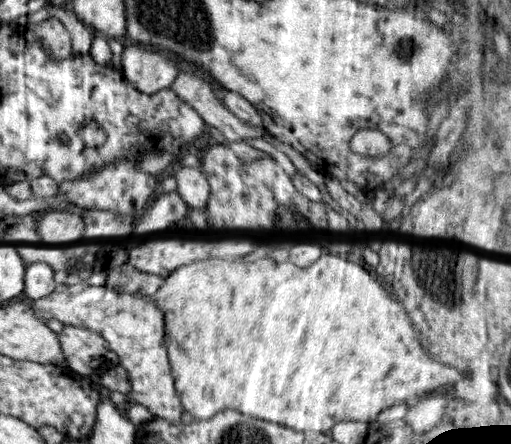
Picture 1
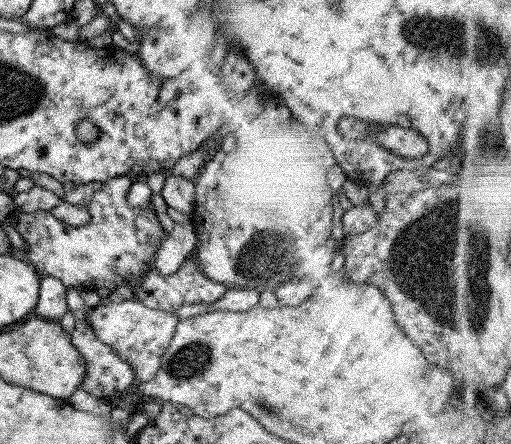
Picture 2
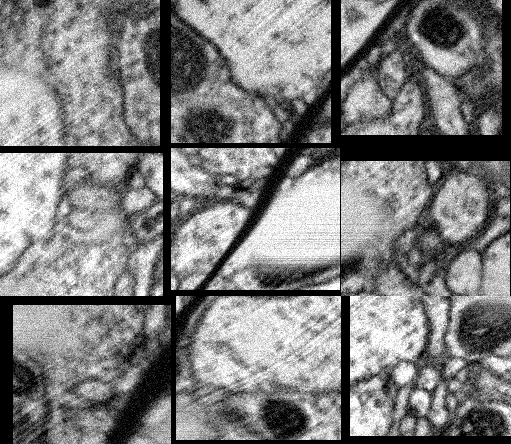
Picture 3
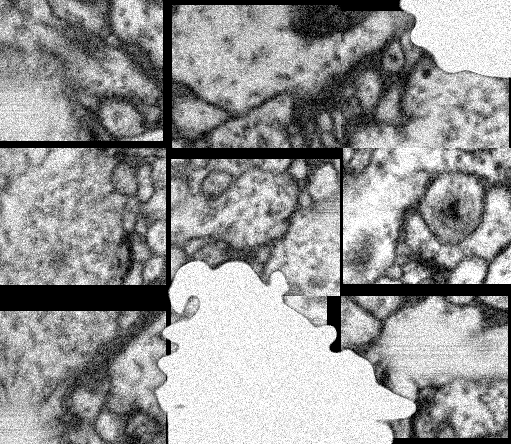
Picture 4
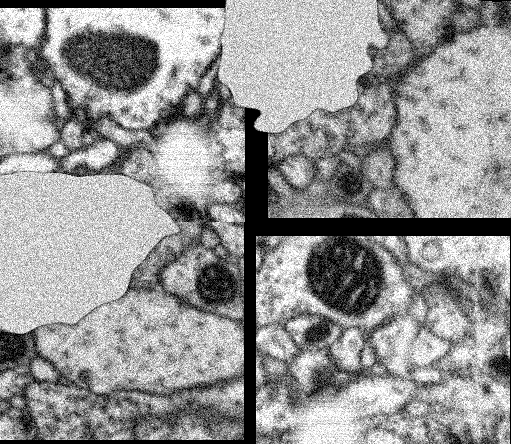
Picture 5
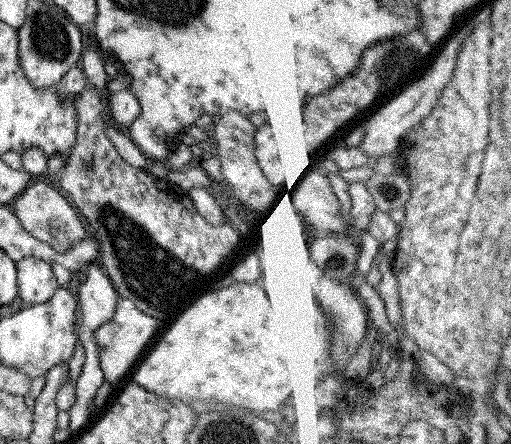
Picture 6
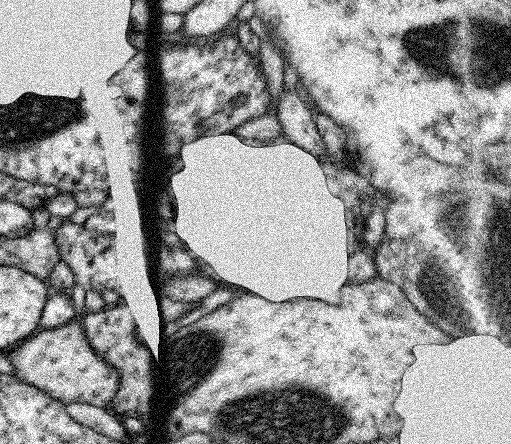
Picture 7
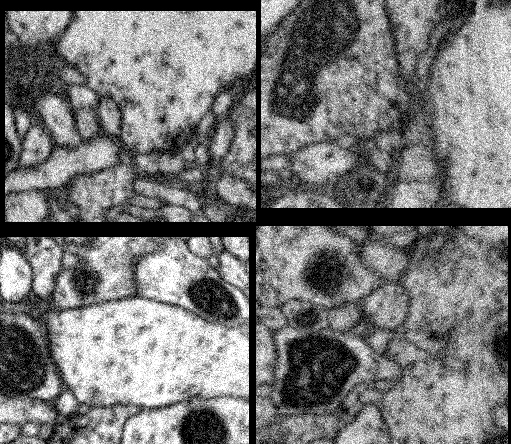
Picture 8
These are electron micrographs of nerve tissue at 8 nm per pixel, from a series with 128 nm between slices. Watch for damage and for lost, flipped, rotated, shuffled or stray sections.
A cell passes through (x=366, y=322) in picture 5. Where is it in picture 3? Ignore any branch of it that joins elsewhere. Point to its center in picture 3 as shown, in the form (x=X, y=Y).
(x=206, y=242)

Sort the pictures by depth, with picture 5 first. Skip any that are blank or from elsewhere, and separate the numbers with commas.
5, 8, 3, 6, 4, 1, 2, 7

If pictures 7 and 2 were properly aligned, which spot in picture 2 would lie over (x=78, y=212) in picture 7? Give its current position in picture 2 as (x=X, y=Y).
(x=51, y=200)

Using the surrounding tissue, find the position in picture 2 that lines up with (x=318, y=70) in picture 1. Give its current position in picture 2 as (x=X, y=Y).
(x=320, y=43)

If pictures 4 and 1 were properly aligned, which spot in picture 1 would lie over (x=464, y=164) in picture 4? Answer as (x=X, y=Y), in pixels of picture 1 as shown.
(x=46, y=196)

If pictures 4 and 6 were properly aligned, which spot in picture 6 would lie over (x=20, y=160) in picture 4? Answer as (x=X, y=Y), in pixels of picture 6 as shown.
(x=505, y=157)

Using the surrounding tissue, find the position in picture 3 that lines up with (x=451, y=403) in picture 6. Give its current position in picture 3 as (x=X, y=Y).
(x=87, y=431)

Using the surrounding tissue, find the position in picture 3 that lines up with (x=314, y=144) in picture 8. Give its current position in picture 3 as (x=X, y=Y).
(x=226, y=168)

